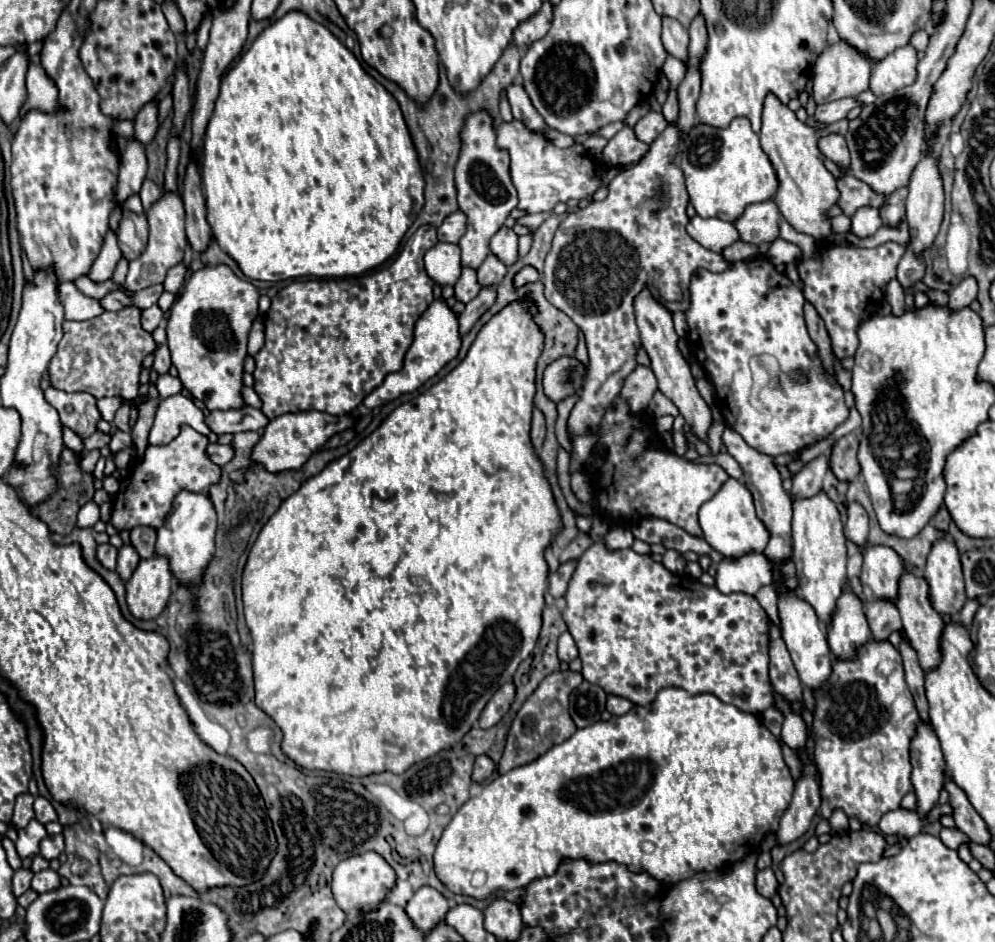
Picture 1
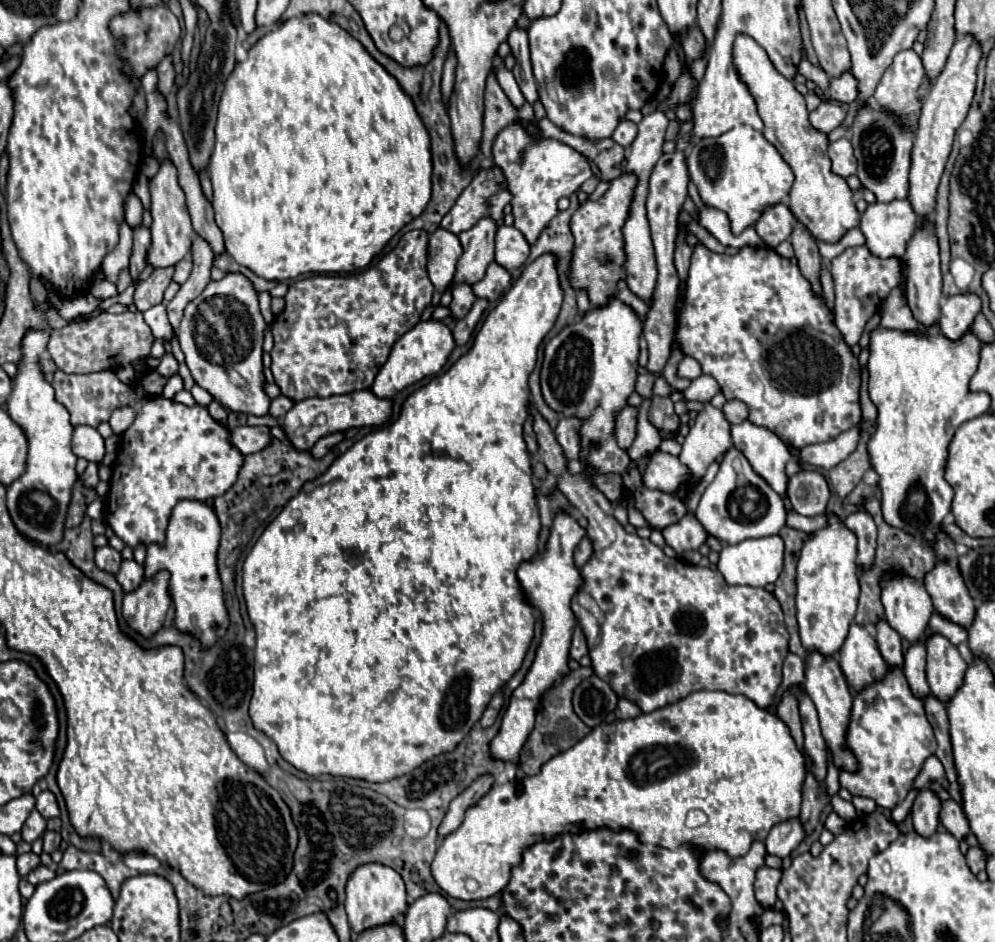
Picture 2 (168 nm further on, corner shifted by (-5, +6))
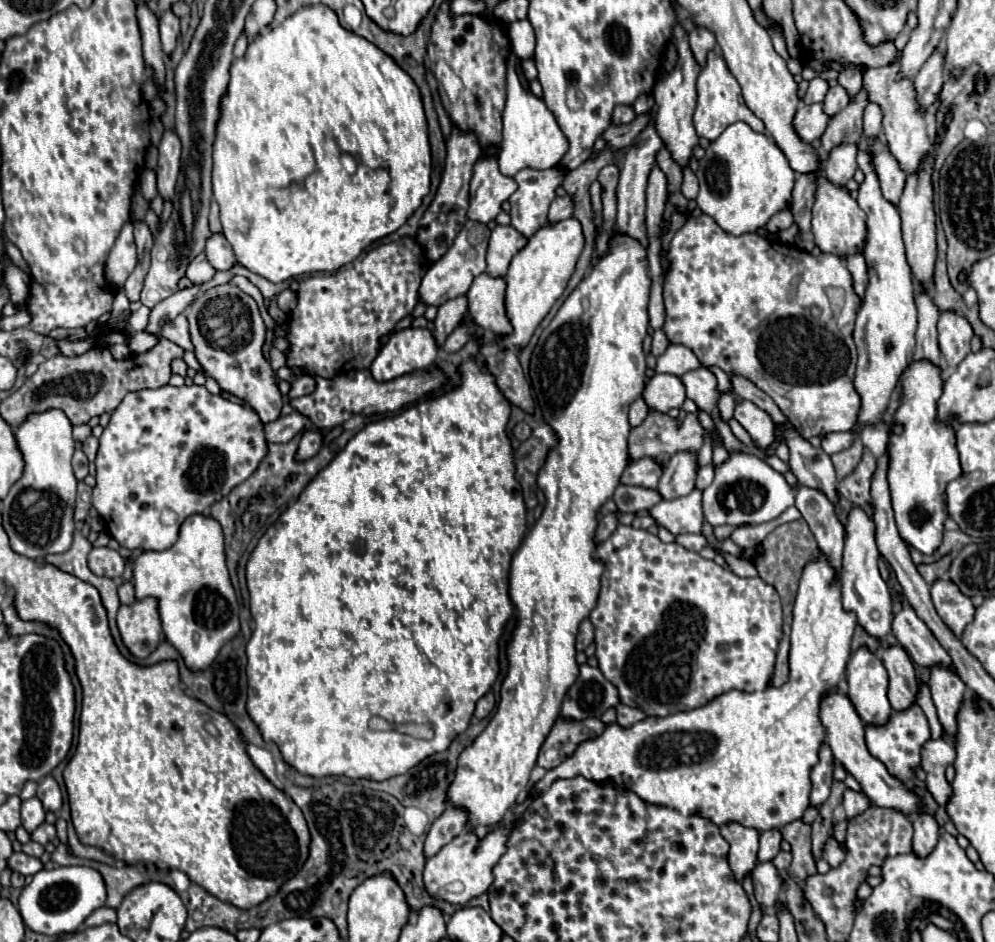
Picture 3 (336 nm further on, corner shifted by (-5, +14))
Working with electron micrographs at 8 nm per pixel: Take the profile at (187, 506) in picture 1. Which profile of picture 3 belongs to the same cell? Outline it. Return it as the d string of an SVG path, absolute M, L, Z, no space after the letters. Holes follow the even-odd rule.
M190 515L170 549L138 553L132 583L138 599L158 599L164 635L182 653L192 671L206 669L220 647L240 631L238 601L226 569L222 527L212 517Z

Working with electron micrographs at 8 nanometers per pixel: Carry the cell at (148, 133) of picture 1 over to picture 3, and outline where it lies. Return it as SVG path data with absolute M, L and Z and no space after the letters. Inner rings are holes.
M170 9L164 11L164 15L160 17L160 37L162 37L162 51L164 51L164 55L172 55L172 51L176 49L178 33L180 33L178 17Z

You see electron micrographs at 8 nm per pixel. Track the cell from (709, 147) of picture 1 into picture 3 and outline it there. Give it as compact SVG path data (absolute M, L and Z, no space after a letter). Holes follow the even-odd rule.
M742 121L732 123L708 145L704 157L698 161L696 177L700 181L698 207L730 235L754 233L758 227L764 227L776 211L790 207L794 171L786 155L764 133L756 133Z

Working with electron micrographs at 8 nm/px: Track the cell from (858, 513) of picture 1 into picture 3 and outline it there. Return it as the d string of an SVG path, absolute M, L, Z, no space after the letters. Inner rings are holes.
M850 509L846 517L846 545L844 545L844 561L842 561L842 603L846 611L856 611L858 623L870 633L880 639L884 647L894 645L896 637L890 635L892 625L892 605L890 605L890 591L886 581L878 573L878 547L874 537L874 521L860 509Z

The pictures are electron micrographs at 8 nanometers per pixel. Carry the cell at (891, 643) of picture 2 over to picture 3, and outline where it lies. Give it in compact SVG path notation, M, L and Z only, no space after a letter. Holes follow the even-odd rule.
M896 643L896 645L886 647L880 653L880 657L882 657L882 663L890 677L888 699L890 699L892 709L900 711L900 709L910 707L916 697L918 681L916 681L916 673L914 673L914 667L912 667L912 661L910 661L906 649Z

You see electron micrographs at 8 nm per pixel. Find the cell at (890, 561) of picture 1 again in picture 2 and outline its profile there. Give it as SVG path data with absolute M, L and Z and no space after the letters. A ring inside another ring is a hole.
M886 575L882 579L882 603L888 625L910 643L922 637L934 611L924 585L910 577Z

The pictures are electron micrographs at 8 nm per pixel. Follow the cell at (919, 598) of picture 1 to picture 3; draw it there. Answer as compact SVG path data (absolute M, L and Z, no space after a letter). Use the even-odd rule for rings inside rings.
M944 665L930 667L930 683L928 685L932 691L934 705L938 709L938 719L942 723L946 735L954 737L956 713L966 695L966 685L956 673L952 673L952 669L948 669Z

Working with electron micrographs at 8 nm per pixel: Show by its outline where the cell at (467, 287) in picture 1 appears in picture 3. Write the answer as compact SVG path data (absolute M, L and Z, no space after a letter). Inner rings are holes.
M466 295L450 299L438 309L438 315L436 315L436 321L434 321L434 325L436 325L434 327L434 337L436 337L438 345L444 345L446 337L456 329L456 325L462 321L466 311L468 311Z

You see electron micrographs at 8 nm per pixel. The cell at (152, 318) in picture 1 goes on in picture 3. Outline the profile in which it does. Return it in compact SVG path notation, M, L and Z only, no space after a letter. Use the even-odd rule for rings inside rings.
M178 315L174 321L168 321L166 325L162 325L160 329L160 337L176 343L182 349L194 349L190 343L190 333L188 333L188 321L186 315Z

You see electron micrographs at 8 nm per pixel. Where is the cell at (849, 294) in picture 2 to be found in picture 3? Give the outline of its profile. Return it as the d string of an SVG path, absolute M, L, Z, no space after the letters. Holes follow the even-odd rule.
M852 253L852 255L846 255L842 257L850 275L852 275L852 281L854 281L854 293L862 299L864 297L864 291L866 291L866 281L868 281L868 265L866 265L866 259L862 253Z

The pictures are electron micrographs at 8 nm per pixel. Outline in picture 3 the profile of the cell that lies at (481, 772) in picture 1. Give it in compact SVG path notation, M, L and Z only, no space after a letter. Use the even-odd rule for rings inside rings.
M450 805L430 827L428 835L426 835L426 845L424 845L424 853L426 857L432 857L434 853L440 851L442 845L450 843L456 835L460 835L466 829L468 823L468 813L460 807Z

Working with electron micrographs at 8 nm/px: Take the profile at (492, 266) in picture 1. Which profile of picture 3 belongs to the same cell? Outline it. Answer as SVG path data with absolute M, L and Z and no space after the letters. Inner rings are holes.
M482 273L474 279L466 293L470 317L494 335L506 335L512 331L504 311L504 289L504 277L490 277L488 273Z

